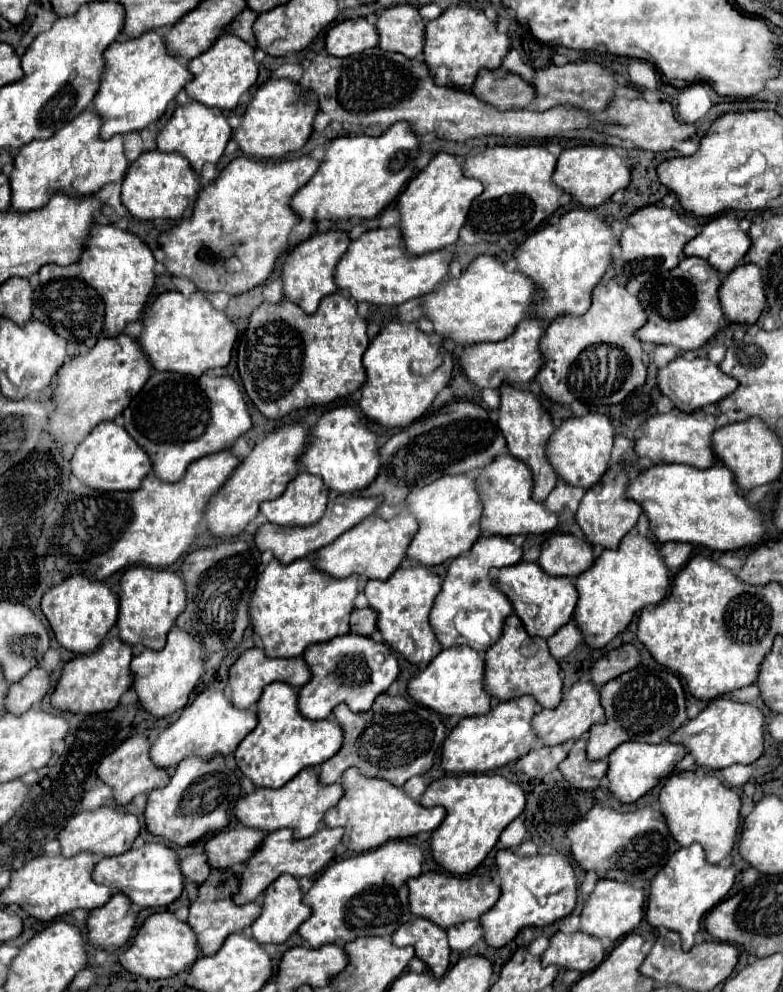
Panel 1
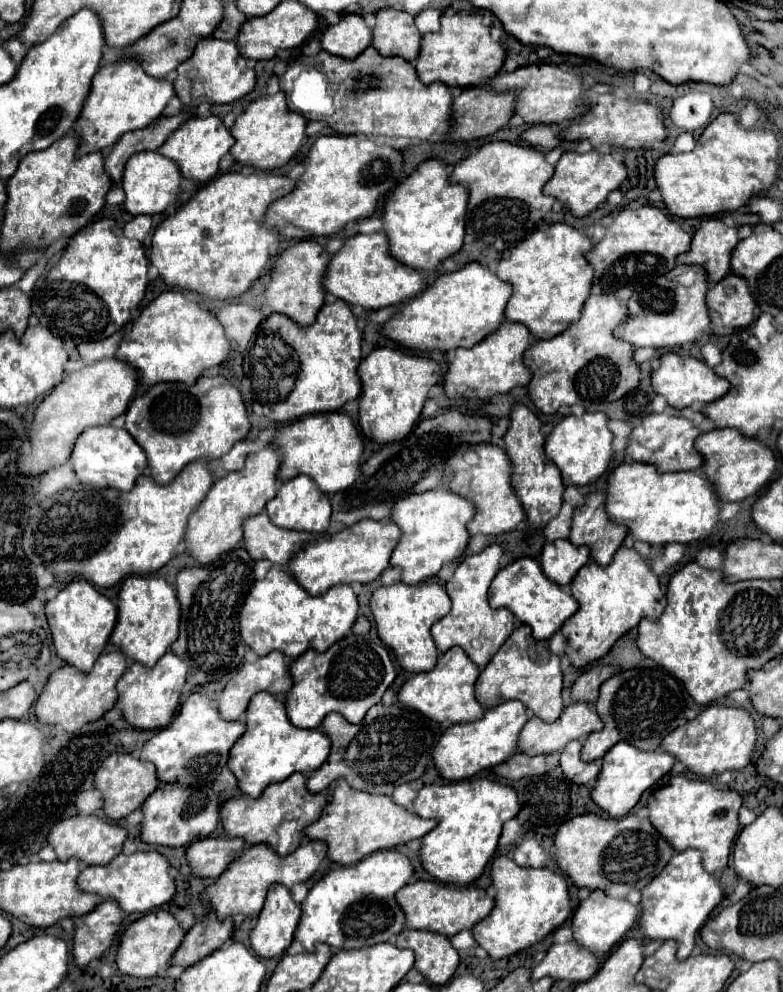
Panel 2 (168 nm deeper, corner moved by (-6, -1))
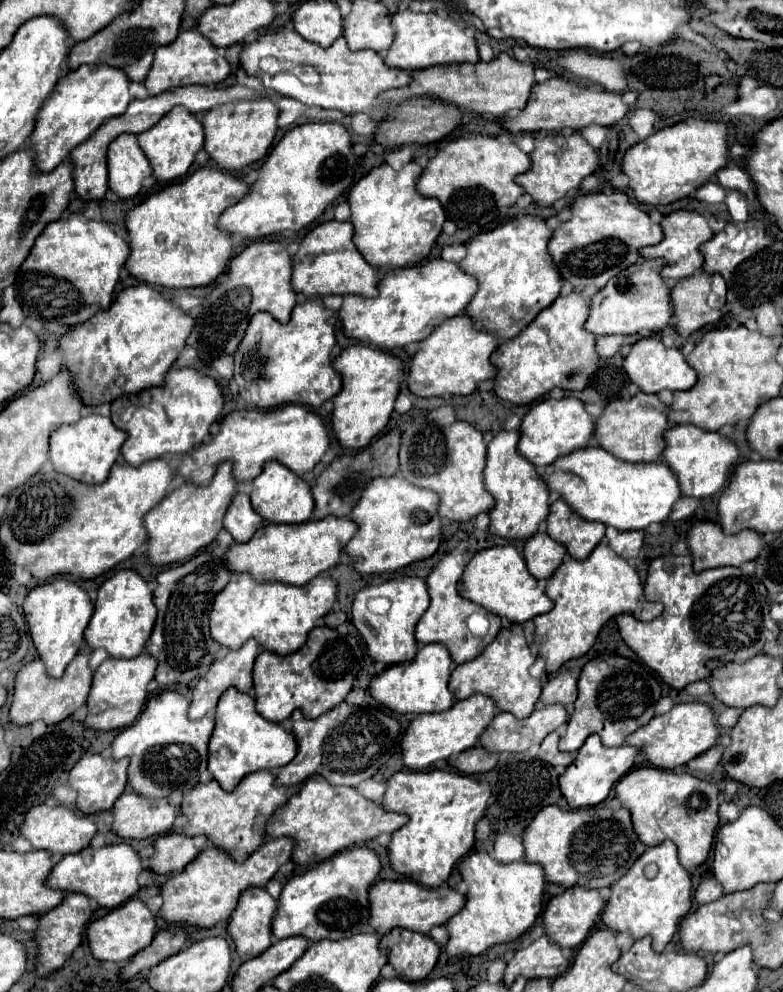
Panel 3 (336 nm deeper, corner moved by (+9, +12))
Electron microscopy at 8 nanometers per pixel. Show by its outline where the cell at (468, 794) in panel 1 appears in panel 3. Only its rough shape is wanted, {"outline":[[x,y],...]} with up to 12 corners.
{"outline":[[458,771],[392,775],[384,809],[410,817],[392,867],[442,885],[474,847],[488,783]]}

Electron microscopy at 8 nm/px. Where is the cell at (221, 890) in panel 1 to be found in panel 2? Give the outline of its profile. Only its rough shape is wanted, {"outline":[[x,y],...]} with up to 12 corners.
{"outline":[[211,912],[183,938],[171,966],[193,966],[221,948],[233,920]]}

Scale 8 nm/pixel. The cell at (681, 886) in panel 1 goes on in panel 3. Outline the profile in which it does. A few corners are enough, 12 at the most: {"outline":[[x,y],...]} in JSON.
{"outline":[[674,841],[612,885],[602,921],[664,951],[692,907]]}

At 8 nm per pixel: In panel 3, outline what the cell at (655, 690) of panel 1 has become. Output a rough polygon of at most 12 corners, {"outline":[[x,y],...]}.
{"outline":[[640,661],[584,665],[560,751],[604,745],[654,717],[658,675]]}

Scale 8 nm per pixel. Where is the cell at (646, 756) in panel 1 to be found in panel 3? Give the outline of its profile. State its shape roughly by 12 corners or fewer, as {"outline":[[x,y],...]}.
{"outline":[[580,747],[560,789],[572,809],[602,803],[632,769],[638,747]]}

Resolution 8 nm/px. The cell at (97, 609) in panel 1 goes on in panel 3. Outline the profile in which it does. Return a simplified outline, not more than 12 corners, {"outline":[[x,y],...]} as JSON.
{"outline":[[76,581],[34,587],[24,615],[52,677],[78,653],[94,603]]}

